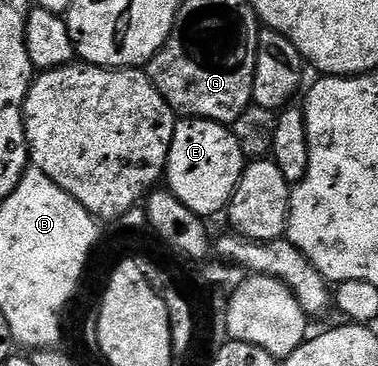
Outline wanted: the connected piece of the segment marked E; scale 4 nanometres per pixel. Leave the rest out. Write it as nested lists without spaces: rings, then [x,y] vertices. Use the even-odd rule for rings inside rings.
[[[184,117],[182,120],[176,121],[167,157],[165,182],[171,193],[177,196],[177,200],[181,200],[181,204],[185,204],[185,208],[189,208],[189,212],[193,212],[204,220],[211,220],[214,214],[222,215],[230,206],[231,197],[235,195],[239,181],[243,179],[244,165],[243,149],[230,125],[214,122],[208,118]]]

